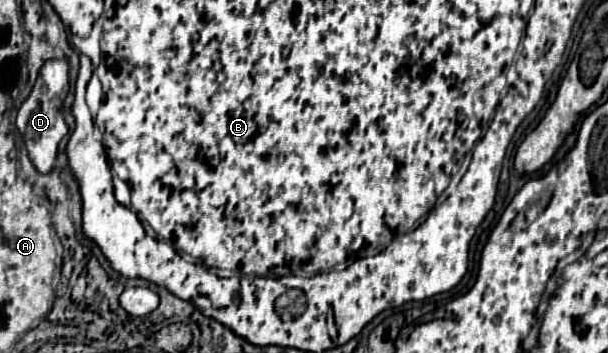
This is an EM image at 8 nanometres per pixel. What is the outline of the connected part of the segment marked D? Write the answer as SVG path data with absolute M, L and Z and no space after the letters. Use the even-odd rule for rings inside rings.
M68 58L46 60L44 66L40 68L40 74L36 78L36 84L34 84L30 96L18 108L16 126L18 126L20 134L22 134L22 138L26 140L26 148L28 148L30 160L34 162L38 172L42 172L42 174L52 170L52 166L56 162L58 144L68 134L68 126L64 122L64 116L62 116L62 100L66 98L68 86L70 86L68 72L70 72Z

